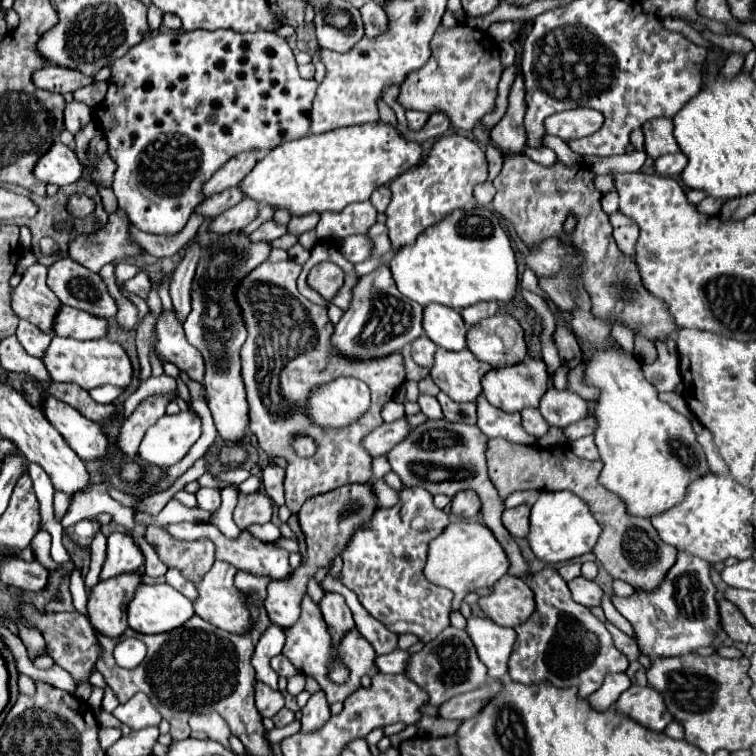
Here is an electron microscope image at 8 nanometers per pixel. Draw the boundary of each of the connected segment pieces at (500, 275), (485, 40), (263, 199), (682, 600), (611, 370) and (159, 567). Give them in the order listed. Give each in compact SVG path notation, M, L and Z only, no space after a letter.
M482 206L456 210L446 216L440 224L436 224L436 228L424 230L414 244L404 246L398 254L394 254L390 270L398 290L422 306L438 302L450 308L468 308L478 302L510 302L518 296L518 272L514 250L506 232L500 228L496 214L490 212L490 208Z
M456 24L450 30L440 26L432 38L432 60L428 60L426 68L412 72L412 76L404 80L398 102L406 110L442 112L450 118L452 126L470 132L478 120L494 112L502 70L500 48L488 32L464 24Z
M362 124L278 144L256 162L240 182L240 188L246 198L274 210L288 210L292 216L326 210L340 212L352 202L368 200L376 188L390 184L420 160L422 148L404 142L396 128L388 124Z
M678 550L674 566L652 592L634 590L632 596L612 598L616 610L632 624L634 640L640 652L650 660L666 656L684 656L702 646L710 646L720 628L716 586L710 580L710 564L698 556Z
M570 284L576 296L570 328L580 342L590 342L596 350L584 360L584 384L600 390L592 414L596 416L594 440L604 464L600 484L610 492L620 494L632 516L650 518L654 512L664 512L684 498L692 478L708 470L704 452L696 442L690 420L672 410L658 398L656 388L644 378L642 364L632 352L616 348L610 334L610 322L592 314L588 292L580 284Z
M132 534L132 540L134 540L134 542L140 546L140 550L144 552L144 570L146 570L146 574L148 574L148 576L162 576L162 574L166 574L168 566L162 564L162 560L156 556L156 552L150 548L150 544L148 544L142 536L134 536L134 534Z

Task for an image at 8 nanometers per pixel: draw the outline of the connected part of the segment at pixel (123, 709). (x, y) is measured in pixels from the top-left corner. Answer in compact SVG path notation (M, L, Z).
M136 694L126 704L120 704L112 712L112 716L116 716L120 722L128 724L132 730L140 730L146 726L158 726L162 720L162 716L156 712L156 708L152 708L148 696L144 696L144 694Z

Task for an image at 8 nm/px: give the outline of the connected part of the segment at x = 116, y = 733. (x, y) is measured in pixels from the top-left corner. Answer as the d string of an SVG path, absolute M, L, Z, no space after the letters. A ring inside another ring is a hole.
M100 728L100 746L106 752L120 738L120 730L116 728Z

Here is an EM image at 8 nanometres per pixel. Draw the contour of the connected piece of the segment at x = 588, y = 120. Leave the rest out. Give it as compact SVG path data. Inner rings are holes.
M574 108L566 112L552 114L544 120L544 128L552 136L560 136L564 142L584 138L600 130L604 118L598 110L592 108Z

